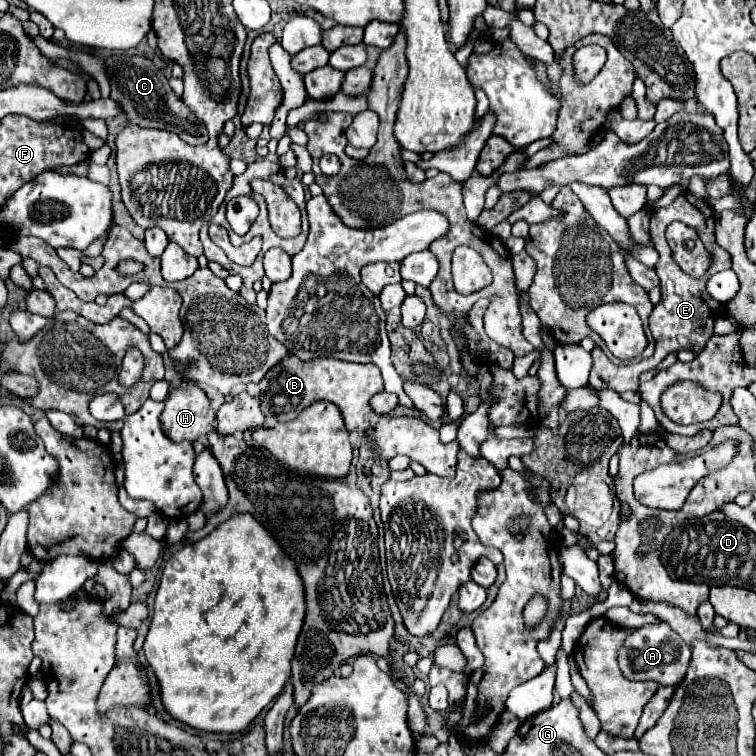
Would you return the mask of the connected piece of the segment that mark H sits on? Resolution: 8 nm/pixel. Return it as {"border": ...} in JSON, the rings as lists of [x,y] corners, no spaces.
{"border":[[[188,384],[184,388],[176,388],[168,394],[166,398],[166,408],[162,412],[162,428],[166,432],[166,436],[172,442],[196,442],[198,438],[206,436],[212,432],[214,428],[214,410],[210,408],[210,400],[204,394],[204,390],[200,390],[196,384]]]}

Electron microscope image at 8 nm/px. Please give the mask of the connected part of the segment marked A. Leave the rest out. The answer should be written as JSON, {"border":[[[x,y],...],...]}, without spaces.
{"border":[[[660,622],[630,632],[624,646],[618,650],[618,662],[622,674],[630,680],[652,680],[660,686],[674,686],[680,684],[686,674],[690,662],[690,648],[666,622]]]}

